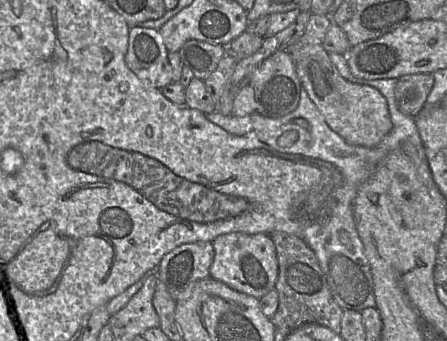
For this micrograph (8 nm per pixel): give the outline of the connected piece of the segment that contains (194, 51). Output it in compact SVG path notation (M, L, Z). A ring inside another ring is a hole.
M187 40L178 53L184 66L189 67L196 78L204 81L228 53L228 47L201 40Z

